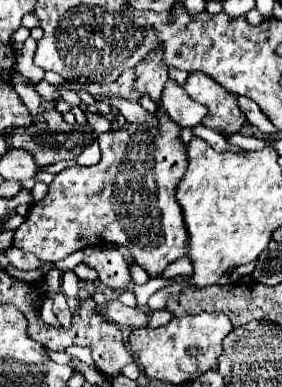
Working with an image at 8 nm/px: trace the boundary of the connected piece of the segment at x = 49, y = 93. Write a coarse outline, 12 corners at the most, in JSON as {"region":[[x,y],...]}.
{"region":[[47,81],[37,85],[37,93],[45,101],[57,101],[61,85]]}

